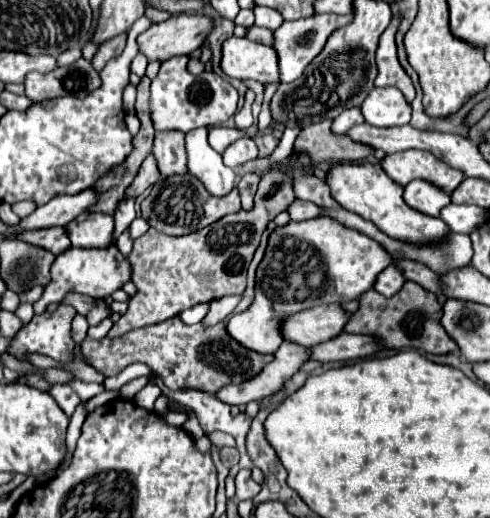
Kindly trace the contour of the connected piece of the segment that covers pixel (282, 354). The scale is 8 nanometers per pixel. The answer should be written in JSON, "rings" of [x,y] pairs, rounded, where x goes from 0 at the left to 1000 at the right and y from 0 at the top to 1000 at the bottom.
{"rings":[[[580,658],[567,678],[559,681],[559,693],[527,720],[527,728],[514,728],[490,743],[465,743],[461,751],[449,751],[441,766],[465,782],[502,782],[510,774],[531,774],[539,766],[559,763],[576,751],[576,743],[604,720],[612,708],[633,693],[633,674],[600,662]]]}

